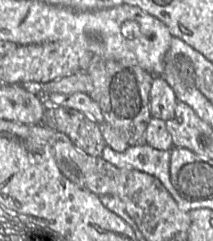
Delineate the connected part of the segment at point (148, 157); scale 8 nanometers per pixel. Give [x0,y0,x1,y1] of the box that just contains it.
[101,145,170,189]

